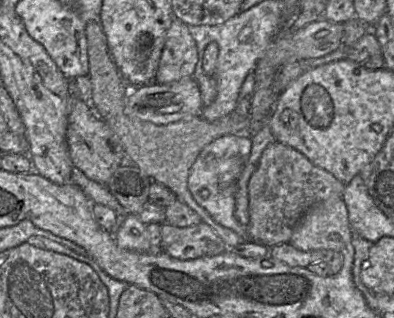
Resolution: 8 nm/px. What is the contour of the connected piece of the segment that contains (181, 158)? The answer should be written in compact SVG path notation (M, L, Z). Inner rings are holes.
M100 19L86 25L85 35L88 47L89 74L92 83L91 108L113 130L118 137L126 158L131 160L143 173L154 182L170 189L177 199L192 208L223 239L228 249L241 244L244 239L230 228L213 220L210 214L201 207L188 188L190 170L203 148L212 141L225 135L249 135L251 118L234 112L215 121L207 121L200 116L186 118L166 125L132 118L124 113L128 86L116 67L102 30Z

